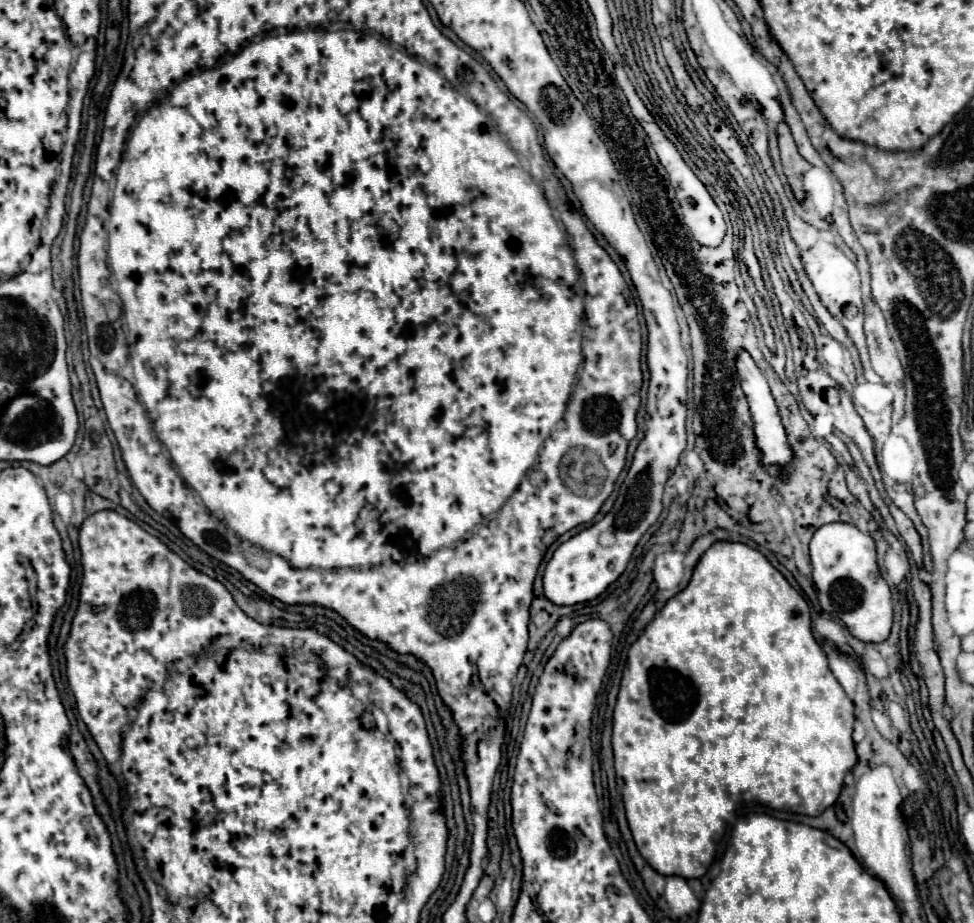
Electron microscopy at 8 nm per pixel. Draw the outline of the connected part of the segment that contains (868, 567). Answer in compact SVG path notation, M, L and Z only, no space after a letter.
M844 522L824 524L810 540L810 558L822 610L832 612L832 616L844 622L850 634L862 642L886 640L892 628L892 594L876 564L874 538Z

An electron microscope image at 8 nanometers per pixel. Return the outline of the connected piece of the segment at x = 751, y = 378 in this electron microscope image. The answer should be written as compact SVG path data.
M740 350L736 354L736 368L738 368L738 378L740 378L740 384L742 384L742 390L748 398L748 404L750 404L750 412L752 412L752 418L754 418L754 432L756 432L756 446L762 450L762 462L766 466L780 466L780 468L786 468L792 464L792 450L786 442L786 432L784 432L784 426L780 422L780 414L778 414L778 408L776 408L776 402L770 394L770 388L768 388L768 382L764 378L764 374L758 370L758 366L754 364L754 360L750 358L750 354L746 354L746 350Z

